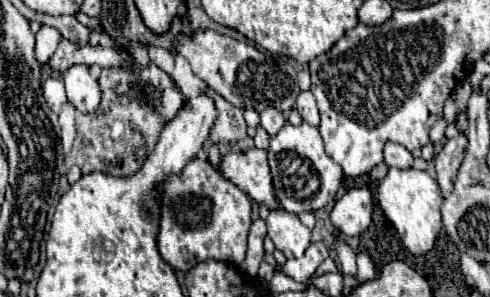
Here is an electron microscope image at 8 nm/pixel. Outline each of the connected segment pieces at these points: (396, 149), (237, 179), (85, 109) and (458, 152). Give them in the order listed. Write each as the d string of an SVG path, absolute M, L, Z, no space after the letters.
M387 142L383 156L385 156L387 166L397 166L397 168L411 168L413 166L411 152L397 142Z
M249 148L245 154L225 154L221 156L219 172L241 188L251 200L269 206L271 210L277 208L265 150Z
M71 66L63 74L67 100L83 114L91 114L101 104L101 86L87 66Z
M463 134L445 140L443 150L435 156L435 166L437 166L437 182L443 196L449 196L453 192L453 184L459 172L459 166L465 158L465 148L467 148L467 138Z

